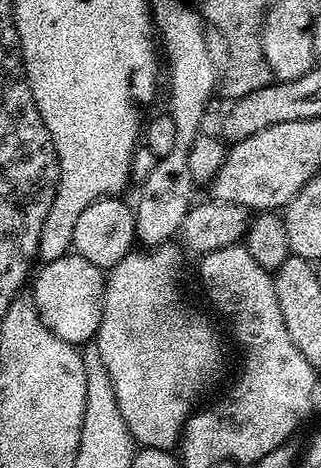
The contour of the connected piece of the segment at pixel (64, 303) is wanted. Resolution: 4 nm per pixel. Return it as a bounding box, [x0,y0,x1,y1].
[33,254,104,346]

